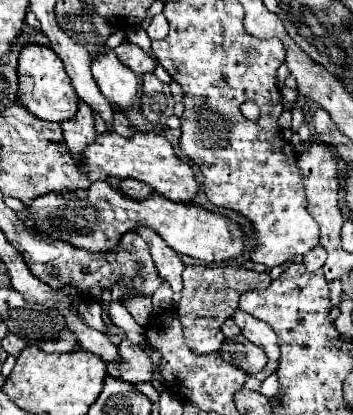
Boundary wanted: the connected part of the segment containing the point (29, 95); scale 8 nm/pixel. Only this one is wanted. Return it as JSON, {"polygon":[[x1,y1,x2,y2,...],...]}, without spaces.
{"polygon":[[35,44,23,46,17,60,17,76,17,102,27,108,27,112,31,112,35,118,49,122,65,122,77,114,77,94,63,68,63,62,51,48]]}

